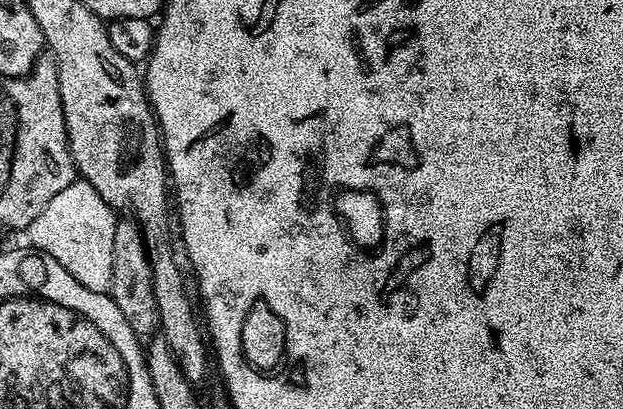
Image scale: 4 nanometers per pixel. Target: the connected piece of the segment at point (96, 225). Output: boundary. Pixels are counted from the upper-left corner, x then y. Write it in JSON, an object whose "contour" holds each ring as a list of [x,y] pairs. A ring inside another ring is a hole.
{"contour":[[[81,178],[74,179],[36,218],[28,229],[31,249],[48,254],[88,290],[109,293],[112,286],[112,234],[116,223],[114,209],[108,207],[104,198]]]}

